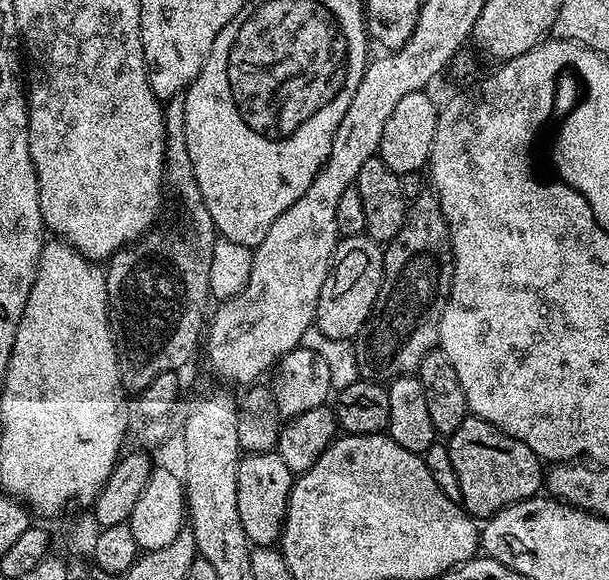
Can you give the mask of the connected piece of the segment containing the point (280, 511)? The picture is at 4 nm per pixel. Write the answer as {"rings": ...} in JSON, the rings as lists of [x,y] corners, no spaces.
{"rings":[[[278,451],[252,452],[240,459],[237,470],[237,514],[241,514],[241,526],[245,526],[245,534],[252,545],[271,546],[282,537],[292,483],[293,473],[285,462],[281,462]]]}

